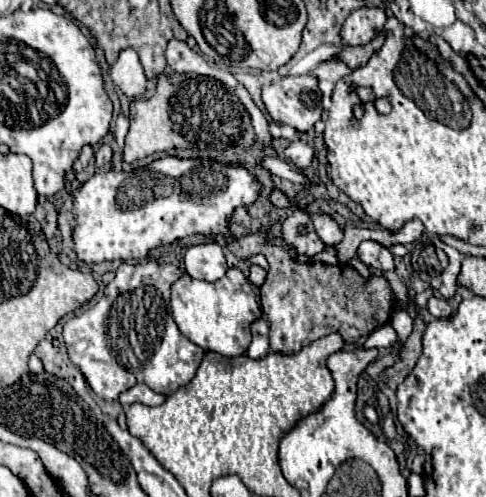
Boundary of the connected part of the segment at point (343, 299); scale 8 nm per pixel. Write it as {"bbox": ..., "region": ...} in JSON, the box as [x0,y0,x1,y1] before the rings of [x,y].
{"bbox":[227,230,397,354],"region":[[[259,230],[257,234],[229,240],[227,248],[239,258],[245,258],[247,252],[259,252],[269,262],[269,274],[259,296],[261,317],[269,322],[273,352],[295,354],[303,346],[331,332],[341,334],[347,344],[361,346],[367,334],[391,322],[397,298],[391,284],[381,274],[363,278],[355,268],[343,264],[297,262],[285,246],[275,246],[267,238],[269,230]]]}

